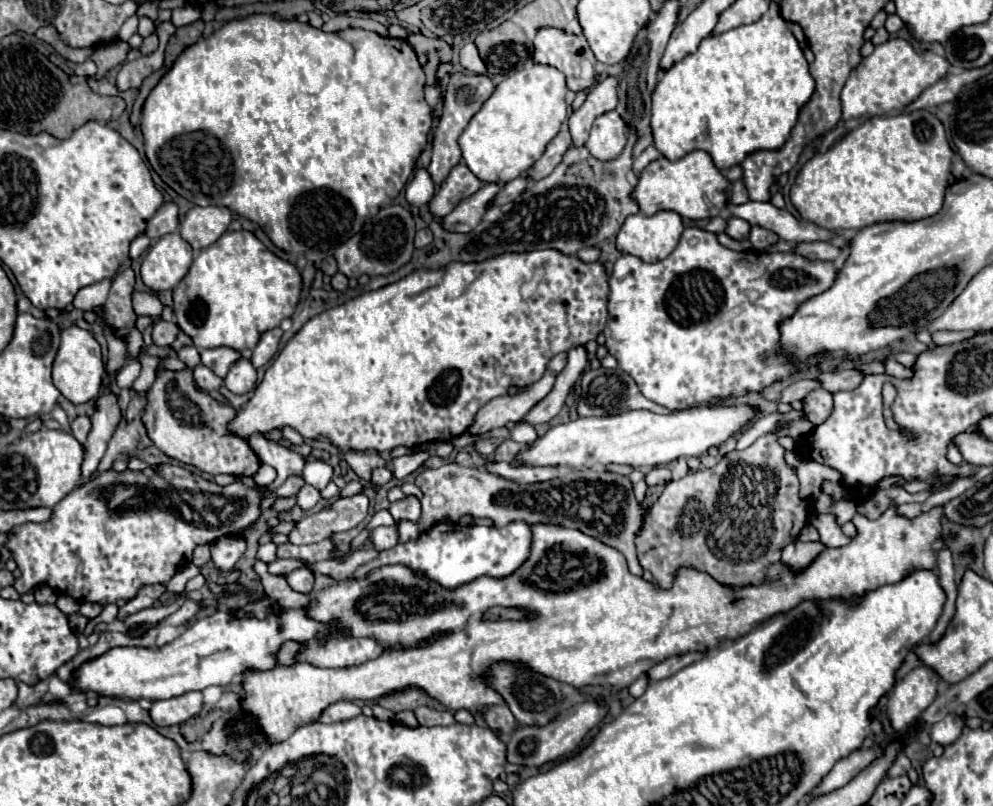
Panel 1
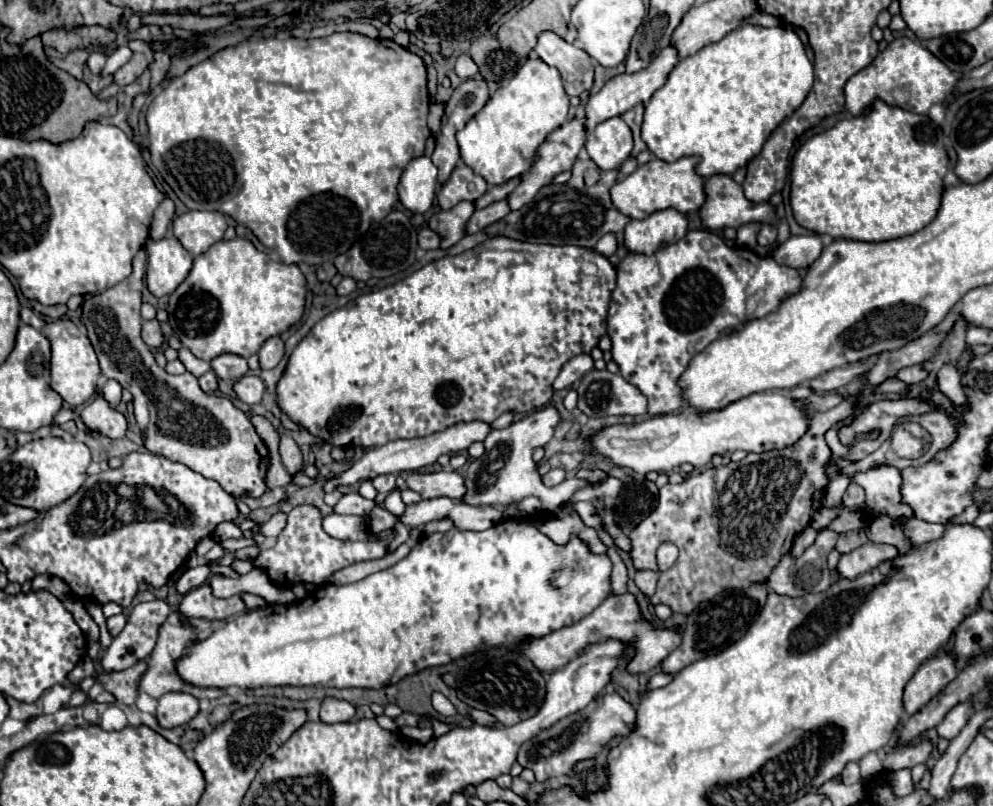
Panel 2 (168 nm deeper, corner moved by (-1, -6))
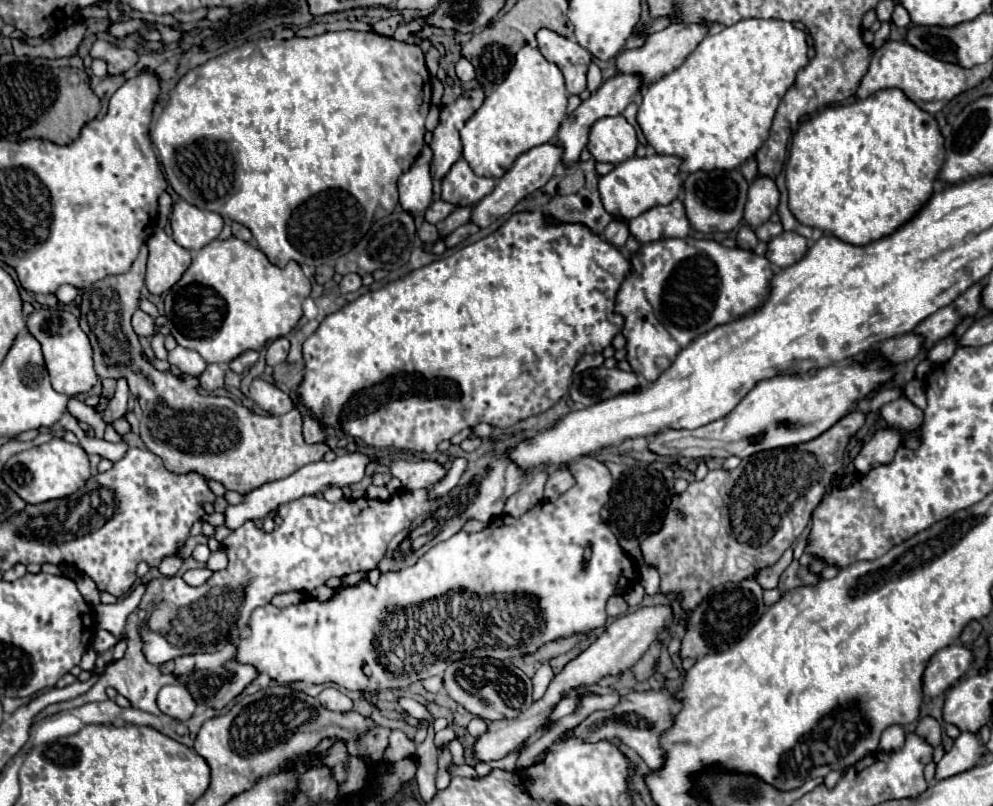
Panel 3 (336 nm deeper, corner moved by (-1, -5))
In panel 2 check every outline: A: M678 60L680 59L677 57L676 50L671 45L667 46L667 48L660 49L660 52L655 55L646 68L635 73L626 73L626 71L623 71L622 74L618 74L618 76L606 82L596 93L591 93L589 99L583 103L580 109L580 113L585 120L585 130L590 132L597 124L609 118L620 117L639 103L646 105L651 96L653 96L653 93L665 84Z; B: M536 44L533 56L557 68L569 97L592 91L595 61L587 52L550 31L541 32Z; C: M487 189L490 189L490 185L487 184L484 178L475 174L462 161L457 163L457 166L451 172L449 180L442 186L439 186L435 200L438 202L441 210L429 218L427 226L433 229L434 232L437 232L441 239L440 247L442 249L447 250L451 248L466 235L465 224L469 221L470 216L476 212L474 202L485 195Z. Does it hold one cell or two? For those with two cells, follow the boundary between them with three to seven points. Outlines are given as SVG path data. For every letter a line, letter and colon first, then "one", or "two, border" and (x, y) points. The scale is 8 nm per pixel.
A: one
B: one
C: two, border (473, 203), (462, 200), (448, 209), (441, 209)

